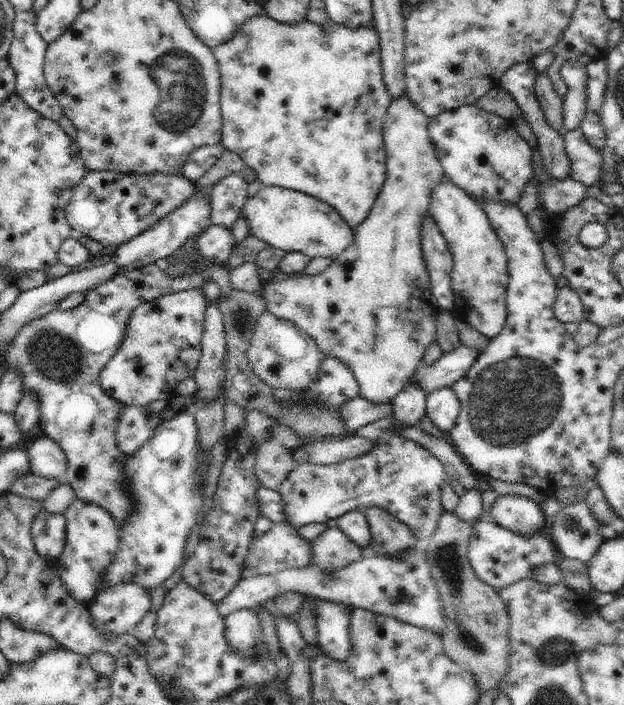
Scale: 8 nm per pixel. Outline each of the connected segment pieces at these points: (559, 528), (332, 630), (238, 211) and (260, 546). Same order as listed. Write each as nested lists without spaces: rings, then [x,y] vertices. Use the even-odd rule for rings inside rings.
[[[586,501],[562,508],[549,520],[548,527],[560,558],[582,560],[586,564],[605,540],[600,536],[600,522],[592,516]]]
[[[310,597],[316,616],[318,646],[327,657],[344,662],[352,652],[350,616],[352,609],[344,603]]]
[[[240,173],[222,178],[209,189],[212,224],[231,228],[243,212],[248,197],[248,184]]]
[[[272,524],[268,532],[253,538],[246,562],[245,575],[271,575],[288,569],[301,569],[312,562],[312,541],[298,536],[289,524]]]

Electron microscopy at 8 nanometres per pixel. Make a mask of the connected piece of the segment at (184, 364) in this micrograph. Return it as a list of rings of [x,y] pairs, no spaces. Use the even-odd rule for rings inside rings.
[[[200,288],[163,296],[133,310],[120,348],[100,371],[104,394],[124,406],[146,407],[152,402],[167,401],[178,383],[192,378],[198,368],[207,305]]]

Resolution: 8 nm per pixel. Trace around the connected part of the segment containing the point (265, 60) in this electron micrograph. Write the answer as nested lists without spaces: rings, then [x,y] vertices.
[[[260,14],[260,16],[244,22],[236,30],[234,36],[228,39],[228,42],[222,42],[211,51],[218,60],[221,76],[220,112],[222,113],[223,135],[220,144],[225,150],[232,151],[240,156],[245,162],[245,166],[256,172],[257,179],[264,184],[264,187],[282,186],[282,188],[315,196],[335,208],[338,214],[348,223],[348,226],[355,231],[368,218],[368,213],[374,201],[378,198],[378,193],[387,177],[388,154],[386,154],[386,146],[384,146],[382,125],[393,98],[384,84],[381,42],[378,31],[372,30],[372,28],[364,28],[364,26],[349,29],[330,21],[324,24],[314,24],[306,18],[295,24],[281,23],[268,14],[264,14],[264,16]]]

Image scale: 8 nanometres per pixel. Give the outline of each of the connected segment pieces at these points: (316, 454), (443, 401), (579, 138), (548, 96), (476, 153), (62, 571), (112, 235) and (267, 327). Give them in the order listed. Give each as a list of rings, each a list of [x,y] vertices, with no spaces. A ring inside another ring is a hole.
[[[346,434],[342,440],[337,438],[322,438],[322,440],[308,441],[304,446],[293,450],[298,464],[302,462],[318,463],[319,465],[334,464],[344,459],[358,458],[368,454],[375,445],[374,440],[361,436]]]
[[[452,387],[434,390],[427,396],[425,415],[438,426],[442,434],[448,434],[458,420],[460,402]]]
[[[580,128],[563,135],[566,154],[570,160],[570,177],[586,186],[598,185],[602,174],[600,149],[586,142]]]
[[[547,74],[538,75],[535,86],[534,94],[550,128],[560,132],[562,130],[562,121],[564,120],[563,99],[554,90],[552,81]]]
[[[477,103],[444,112],[430,119],[430,138],[442,168],[470,198],[484,202],[508,202],[516,206],[532,180],[534,166],[530,144],[518,134],[511,119],[482,110]]]
[[[79,498],[74,499],[63,515],[66,517],[66,544],[60,558],[55,562],[58,565],[55,569],[72,598],[88,605],[98,592],[102,572],[112,564],[114,556],[118,554],[122,528],[104,508],[82,502]]]
[[[110,170],[89,171],[74,189],[66,206],[70,228],[102,246],[119,247],[156,226],[196,194],[195,183],[179,174],[122,174]]]
[[[267,310],[260,316],[254,329],[254,336],[247,350],[247,361],[250,370],[261,378],[270,388],[282,390],[300,390],[308,388],[308,384],[316,382],[320,376],[320,364],[326,356],[318,350],[318,344],[308,332],[298,328],[288,320],[278,320]]]

